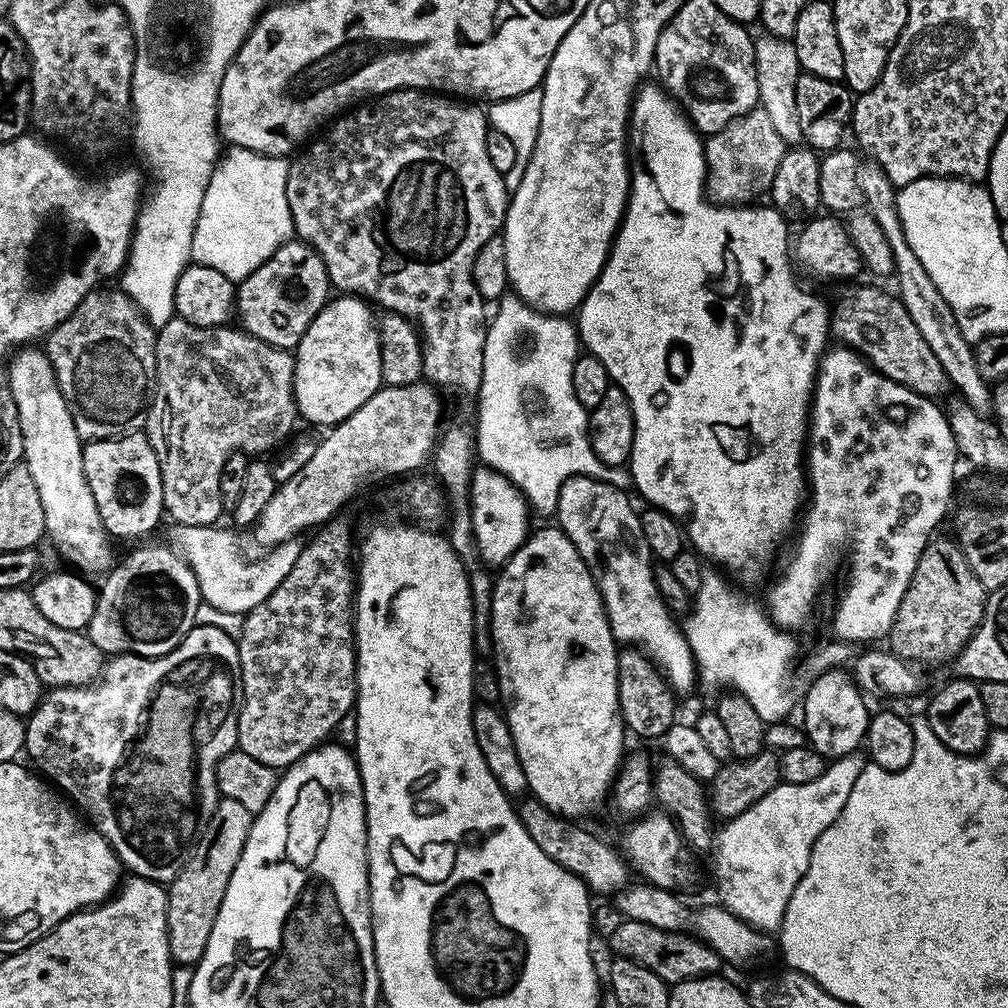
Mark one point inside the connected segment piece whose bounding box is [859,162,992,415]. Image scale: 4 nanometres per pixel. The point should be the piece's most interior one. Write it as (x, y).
(930, 312)

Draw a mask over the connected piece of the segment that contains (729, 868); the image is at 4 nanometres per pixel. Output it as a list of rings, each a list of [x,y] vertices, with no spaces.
[[[860,750],[845,756],[837,756],[825,767],[823,774],[818,778],[814,778],[814,782],[802,782],[801,784],[786,784],[782,782],[774,790],[770,790],[770,794],[766,794],[766,798],[754,802],[754,806],[750,806],[750,810],[746,810],[742,814],[738,814],[734,819],[727,821],[723,825],[724,829],[717,836],[715,833],[714,836],[714,848],[716,844],[716,888],[720,891],[719,903],[737,916],[738,919],[742,919],[754,928],[760,929],[761,932],[767,934],[775,933],[779,929],[781,922],[784,921],[784,911],[790,902],[790,894],[794,894],[798,882],[806,874],[806,870],[810,866],[810,854],[814,850],[814,842],[818,842],[822,830],[829,828],[838,818],[838,814],[842,814],[842,806],[846,806],[846,798],[850,798],[850,790],[854,790],[854,782],[858,782],[858,774],[862,774],[865,763],[865,753]]]

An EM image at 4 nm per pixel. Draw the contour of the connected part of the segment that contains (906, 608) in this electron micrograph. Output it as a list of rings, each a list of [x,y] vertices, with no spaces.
[[[933,538],[922,550],[910,586],[886,640],[893,656],[917,665],[955,661],[984,617],[986,591],[970,570],[955,539]]]

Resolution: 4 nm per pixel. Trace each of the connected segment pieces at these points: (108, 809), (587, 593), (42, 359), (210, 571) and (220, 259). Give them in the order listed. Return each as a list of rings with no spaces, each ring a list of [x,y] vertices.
[[[197,624],[195,628],[188,631],[186,638],[177,648],[166,654],[161,656],[112,656],[105,663],[98,682],[93,682],[83,688],[53,688],[45,691],[40,703],[36,705],[36,711],[27,717],[24,726],[23,751],[26,756],[28,752],[29,758],[33,760],[31,763],[69,801],[74,802],[75,807],[87,817],[92,827],[107,838],[116,852],[117,858],[120,859],[121,865],[129,873],[144,876],[147,880],[170,882],[184,869],[186,862],[192,857],[192,849],[198,839],[196,815],[200,812],[200,795],[204,792],[203,815],[205,817],[213,816],[216,813],[216,803],[222,799],[219,786],[216,784],[216,767],[224,755],[230,754],[237,747],[236,727],[240,713],[240,700],[238,699],[240,695],[239,643],[230,634],[218,630],[218,626]]]
[[[544,528],[541,532],[529,535],[508,563],[499,569],[492,586],[492,652],[497,682],[500,683],[499,703],[502,705],[504,720],[510,726],[510,734],[514,738],[514,746],[518,750],[518,762],[522,762],[522,770],[526,774],[528,792],[535,799],[541,800],[557,816],[580,818],[584,816],[600,799],[607,797],[610,785],[620,771],[622,757],[625,755],[624,736],[626,729],[620,719],[618,706],[618,641],[612,636],[608,625],[608,616],[604,612],[604,603],[600,597],[598,586],[588,572],[586,562],[578,554],[574,542],[570,542],[568,532],[559,532],[556,528]]]
[[[40,346],[21,347],[6,364],[24,439],[22,462],[34,477],[34,486],[38,486],[44,530],[50,540],[52,536],[53,542],[64,551],[65,558],[73,560],[81,573],[104,574],[113,563],[112,552],[108,549],[110,537],[98,514],[94,494],[90,494],[90,486],[86,482],[84,444],[74,426],[66,398],[62,398],[62,390],[56,381],[47,351],[43,347],[36,347]]]
[[[188,526],[188,536],[170,536],[170,540],[192,568],[198,580],[203,603],[226,613],[245,616],[255,606],[261,605],[281,585],[282,579],[294,568],[304,544],[298,538],[287,540],[263,553],[263,557],[258,560],[245,560],[237,538],[230,531],[220,527]]]
[[[229,147],[221,155],[210,178],[210,186],[206,186],[206,198],[202,198],[202,210],[194,230],[192,258],[195,263],[210,266],[218,270],[218,274],[226,274],[228,280],[239,282],[271,258],[278,246],[293,239],[292,215],[286,202],[288,166],[289,161],[285,157],[267,156],[245,148]]]

